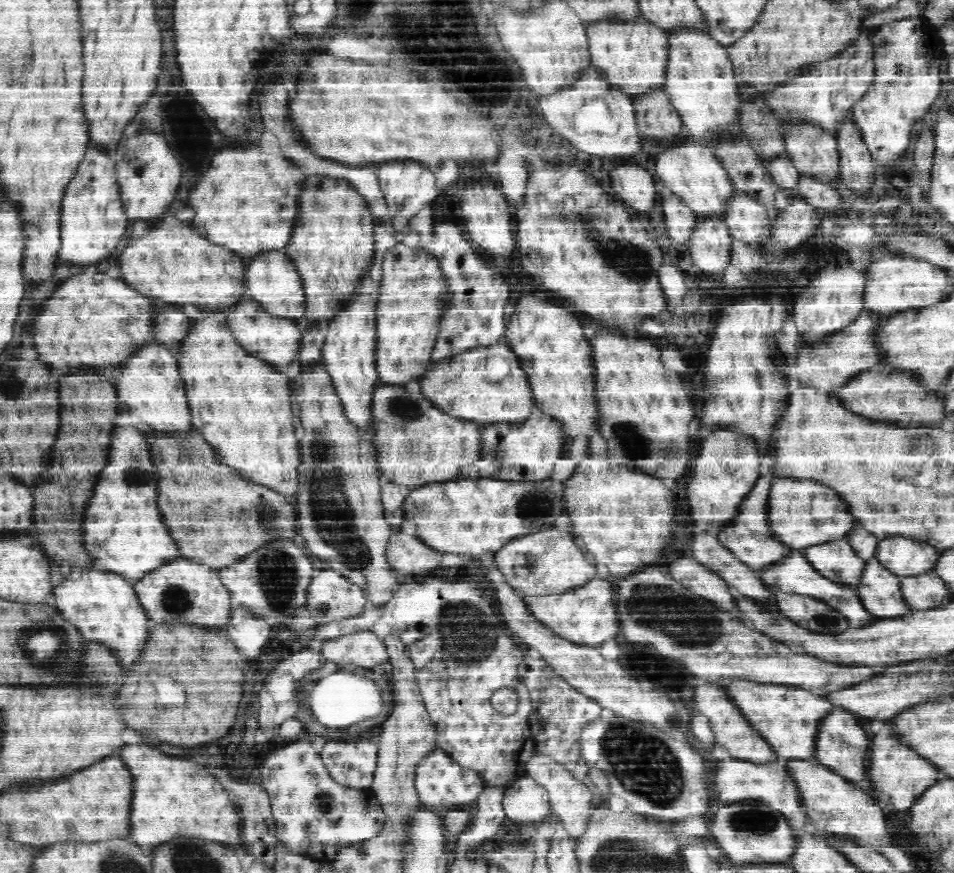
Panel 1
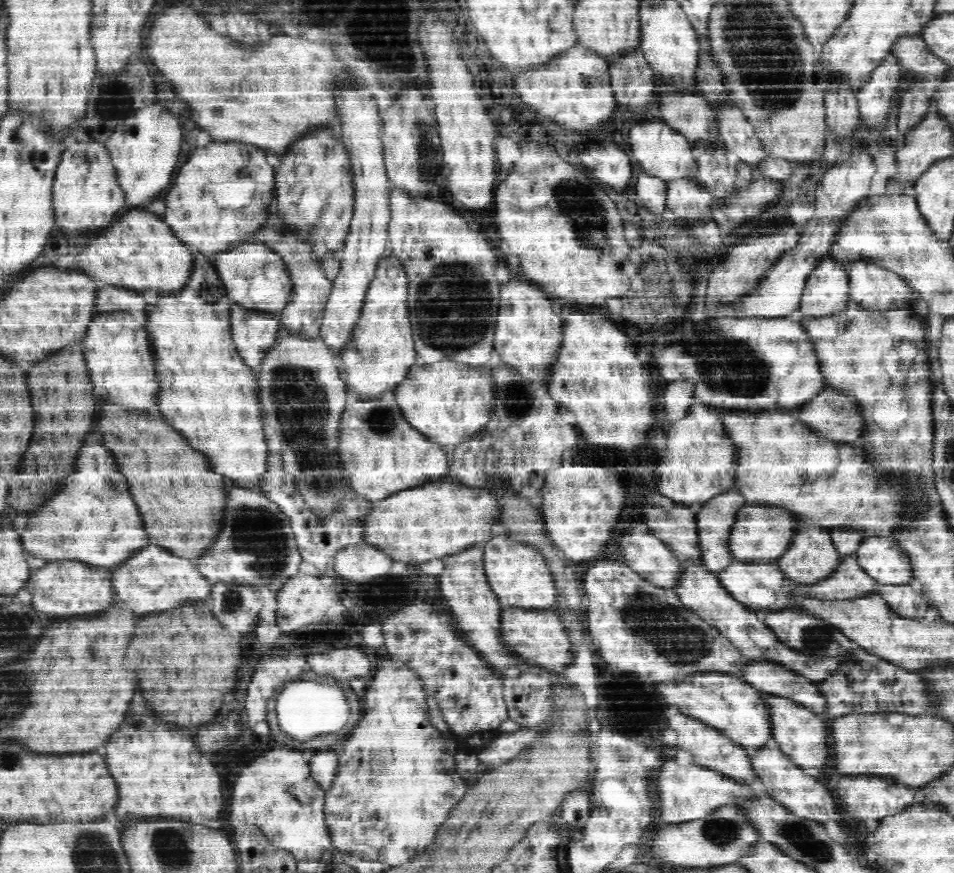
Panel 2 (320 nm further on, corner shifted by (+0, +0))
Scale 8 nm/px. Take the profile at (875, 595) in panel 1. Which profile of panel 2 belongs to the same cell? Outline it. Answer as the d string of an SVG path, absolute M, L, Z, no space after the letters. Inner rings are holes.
M844 558L844 564L836 570L836 576L832 580L824 580L820 588L804 588L796 586L804 596L816 598L816 600L828 600L828 602L844 602L844 600L862 600L879 593L881 585L860 568L856 558Z

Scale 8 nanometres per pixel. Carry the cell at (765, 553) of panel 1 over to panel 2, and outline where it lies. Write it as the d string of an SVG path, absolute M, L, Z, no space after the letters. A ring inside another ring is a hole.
M730 490L699 506L697 520L700 541L704 550L706 569L710 572L726 570L736 560L732 553L732 532L747 497L741 490Z

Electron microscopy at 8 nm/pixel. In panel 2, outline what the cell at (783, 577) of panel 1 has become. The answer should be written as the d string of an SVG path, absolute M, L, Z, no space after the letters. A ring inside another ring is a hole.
M734 560L726 570L718 572L718 578L722 585L732 593L738 602L756 612L760 610L770 613L779 608L790 608L796 606L796 590L792 584L788 584L782 568L778 562L738 561Z

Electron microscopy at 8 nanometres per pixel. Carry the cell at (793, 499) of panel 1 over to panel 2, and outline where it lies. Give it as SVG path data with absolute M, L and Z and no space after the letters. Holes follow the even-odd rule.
M756 502L744 506L744 512L739 512L736 530L732 532L731 549L736 560L770 560L782 556L790 548L794 536L798 534L798 516L798 512L784 508L782 505L770 506L770 504Z

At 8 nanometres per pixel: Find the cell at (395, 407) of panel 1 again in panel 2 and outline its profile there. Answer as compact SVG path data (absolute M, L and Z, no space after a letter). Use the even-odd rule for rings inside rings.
M394 389L383 392L380 397L358 397L344 411L339 452L346 459L344 465L355 496L363 494L377 502L404 489L445 480L448 456L442 446L411 425L397 403Z

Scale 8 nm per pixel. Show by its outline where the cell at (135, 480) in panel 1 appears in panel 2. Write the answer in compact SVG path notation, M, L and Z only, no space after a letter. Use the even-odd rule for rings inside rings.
M88 442L84 446L84 452L80 452L80 472L68 480L68 488L64 487L64 492L60 491L44 512L28 518L24 547L38 556L29 559L30 568L44 567L45 560L82 560L116 572L128 558L150 544L144 520L128 490L128 480L116 462L119 461L115 453L110 454L102 442Z

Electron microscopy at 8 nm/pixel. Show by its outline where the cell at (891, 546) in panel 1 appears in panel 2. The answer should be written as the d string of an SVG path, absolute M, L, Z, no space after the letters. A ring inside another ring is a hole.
M895 537L865 538L856 558L881 587L914 582L915 562Z

